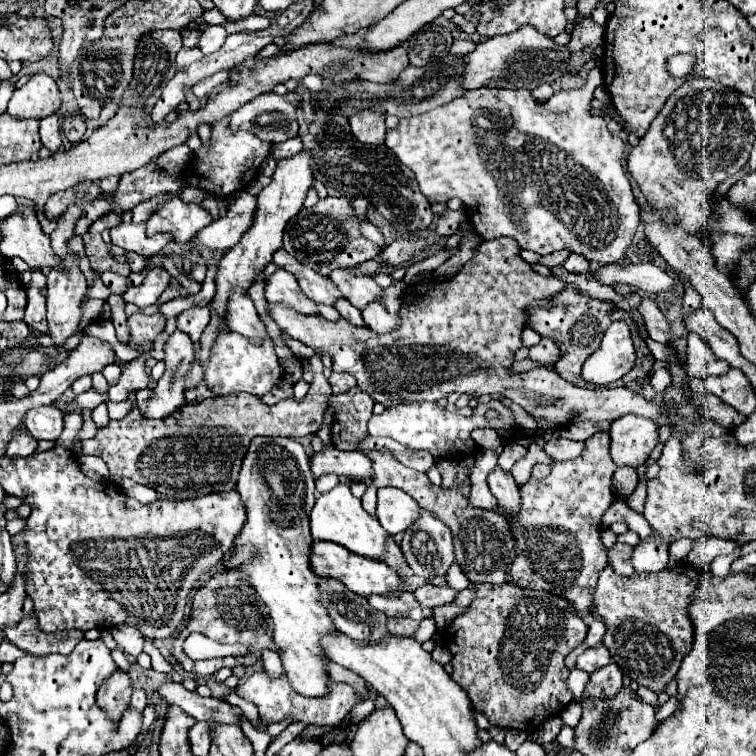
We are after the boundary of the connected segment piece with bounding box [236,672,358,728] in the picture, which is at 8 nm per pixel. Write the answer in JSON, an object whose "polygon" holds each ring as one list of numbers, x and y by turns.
{"polygon":[[256,672,252,674,250,678,246,678,238,688,236,688,236,694,254,702,256,708,260,710,260,718,266,720,266,724,272,724,272,722,280,722,284,720,286,716,294,716,294,720,300,720,300,722,310,722,314,726,340,726,342,720,348,716,348,712,354,708,354,704,358,702,356,694,354,694,354,688,348,686,348,684,336,684,330,680,330,694,326,694,324,698,304,698,304,696,298,696,286,676,278,678,278,680,270,680,266,676,266,672]]}

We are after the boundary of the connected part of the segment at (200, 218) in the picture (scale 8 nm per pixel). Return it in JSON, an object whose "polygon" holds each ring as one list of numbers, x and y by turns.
{"polygon":[[172,198,162,208,150,216,148,234,168,232,172,234,172,240,180,246,190,244,194,236,212,224,212,216,202,210,198,204,184,204,180,198]]}

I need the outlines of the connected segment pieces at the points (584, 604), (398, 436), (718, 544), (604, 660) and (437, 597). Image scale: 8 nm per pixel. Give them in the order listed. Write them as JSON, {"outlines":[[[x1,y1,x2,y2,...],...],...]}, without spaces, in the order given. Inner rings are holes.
{"outlines":[[[596,432,592,438,586,440,584,452,574,460,564,462,552,462,550,474,542,480,530,478,522,488,522,506,516,514,506,514,510,520,510,530,516,540,516,558,512,566,508,568,506,576,512,584,520,588,530,590,544,590,552,592,564,600,568,600,578,616,588,616,592,608,594,588,598,582,600,572,608,564,607,550,600,539,600,518,608,510,608,506,614,502,612,494,612,474,614,474,614,462,608,454,608,432]],[[495,399,487,403,479,403,474,408,474,416,470,416,470,418,448,412,446,408,442,408,434,402,412,402,412,404,390,406,380,416,374,414,368,422,368,432,370,432,370,436,388,436,388,438,392,438,404,446,416,448,416,450,428,450,434,458,452,456,452,454,458,458,458,456,468,456,468,454,476,452,476,444,470,438,470,432,478,426,486,426,484,414,488,410,498,410,502,418,506,418,510,422,514,420,514,414,510,412,510,408]],[[702,536,700,540,694,542,692,552,688,554,688,562,704,568,704,566,710,566,710,562,720,554,730,554,732,550,734,550,734,544,728,542,728,540]],[[598,644,594,648,586,648,578,658,576,658,576,668,586,670,588,674,592,674,598,668,604,668,612,662,612,656,608,652,608,648,604,644]],[[426,584,422,588,418,588,414,592,416,600,426,606,426,608,436,608,436,606,444,606,448,602,452,602,456,598,456,592,448,586,432,586,432,584]]]}

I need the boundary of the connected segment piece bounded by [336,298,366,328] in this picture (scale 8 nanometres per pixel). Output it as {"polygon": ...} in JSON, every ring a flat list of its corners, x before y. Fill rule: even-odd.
{"polygon":[[346,298,336,304,336,310,338,310,350,324,354,324,354,326,358,326,358,328,364,328,364,326,366,326,366,322,362,320,362,312,360,312,358,308,354,308]]}

